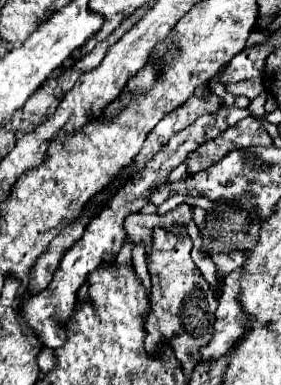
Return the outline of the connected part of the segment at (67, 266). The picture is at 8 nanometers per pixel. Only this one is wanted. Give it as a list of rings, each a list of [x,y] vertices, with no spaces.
[[[221,105],[213,117],[211,115],[203,115],[199,117],[197,121],[193,121],[187,129],[183,129],[181,133],[175,133],[167,145],[161,149],[161,153],[157,153],[151,161],[147,161],[145,169],[141,169],[133,179],[129,179],[117,193],[115,197],[111,199],[111,203],[97,215],[91,219],[91,223],[85,227],[85,233],[79,241],[73,243],[73,247],[65,253],[65,257],[61,259],[61,265],[57,267],[57,273],[53,275],[53,281],[51,285],[43,291],[43,293],[37,293],[35,297],[29,297],[25,299],[23,307],[21,307],[21,317],[19,321],[27,323],[29,329],[37,335],[37,339],[41,341],[43,347],[49,347],[49,349],[57,349],[65,343],[65,321],[71,317],[73,313],[73,307],[75,307],[75,301],[77,301],[77,291],[79,287],[83,285],[85,277],[97,269],[101,265],[101,261],[105,259],[113,259],[123,241],[125,241],[125,229],[123,229],[123,219],[131,213],[137,213],[143,205],[147,205],[145,197],[149,197],[149,193],[153,189],[157,189],[157,185],[165,183],[167,181],[167,175],[171,173],[171,169],[175,169],[177,165],[181,165],[187,155],[197,149],[199,145],[203,145],[205,141],[211,141],[215,139],[217,135],[221,135],[227,127],[235,125],[237,121],[245,119],[251,115],[248,109],[240,109],[237,105]]]

